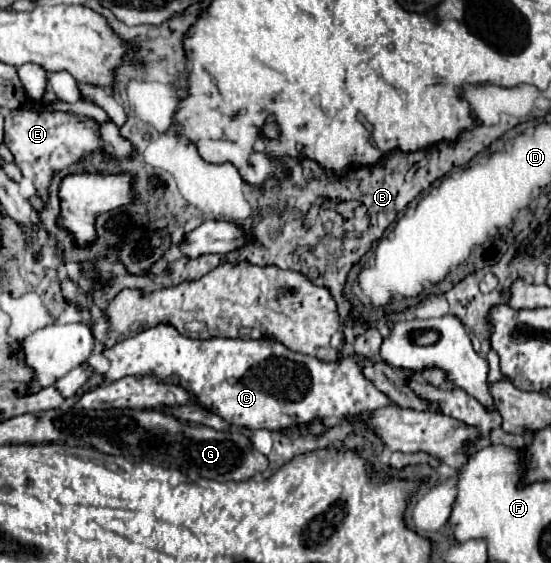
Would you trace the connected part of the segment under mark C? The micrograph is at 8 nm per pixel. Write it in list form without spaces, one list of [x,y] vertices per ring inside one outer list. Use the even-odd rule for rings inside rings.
[[[161,322],[107,348],[105,358],[111,364],[109,372],[105,372],[107,382],[115,382],[123,376],[157,376],[159,380],[165,380],[165,384],[181,384],[181,388],[193,396],[195,404],[209,408],[209,412],[217,412],[223,420],[229,420],[229,424],[237,424],[249,430],[265,428],[269,432],[283,432],[287,430],[287,416],[299,416],[299,408],[313,408],[315,412],[365,412],[389,404],[389,398],[363,376],[361,368],[347,352],[343,351],[341,362],[331,364],[307,354],[293,352],[281,342],[269,338],[191,340],[181,336],[173,324]]]

